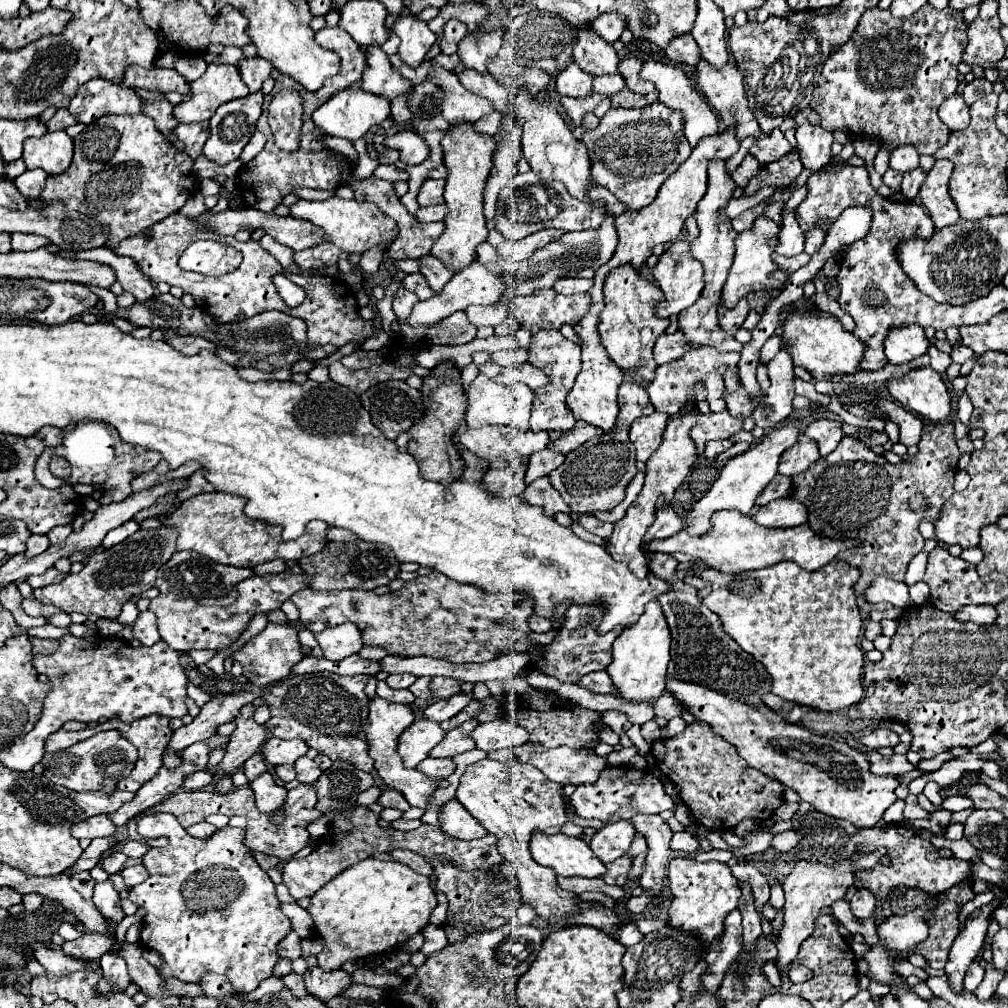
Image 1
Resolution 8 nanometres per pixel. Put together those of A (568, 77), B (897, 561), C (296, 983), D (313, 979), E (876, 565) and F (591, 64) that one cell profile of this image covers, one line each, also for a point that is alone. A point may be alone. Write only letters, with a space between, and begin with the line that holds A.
A
B E
C
D
F

